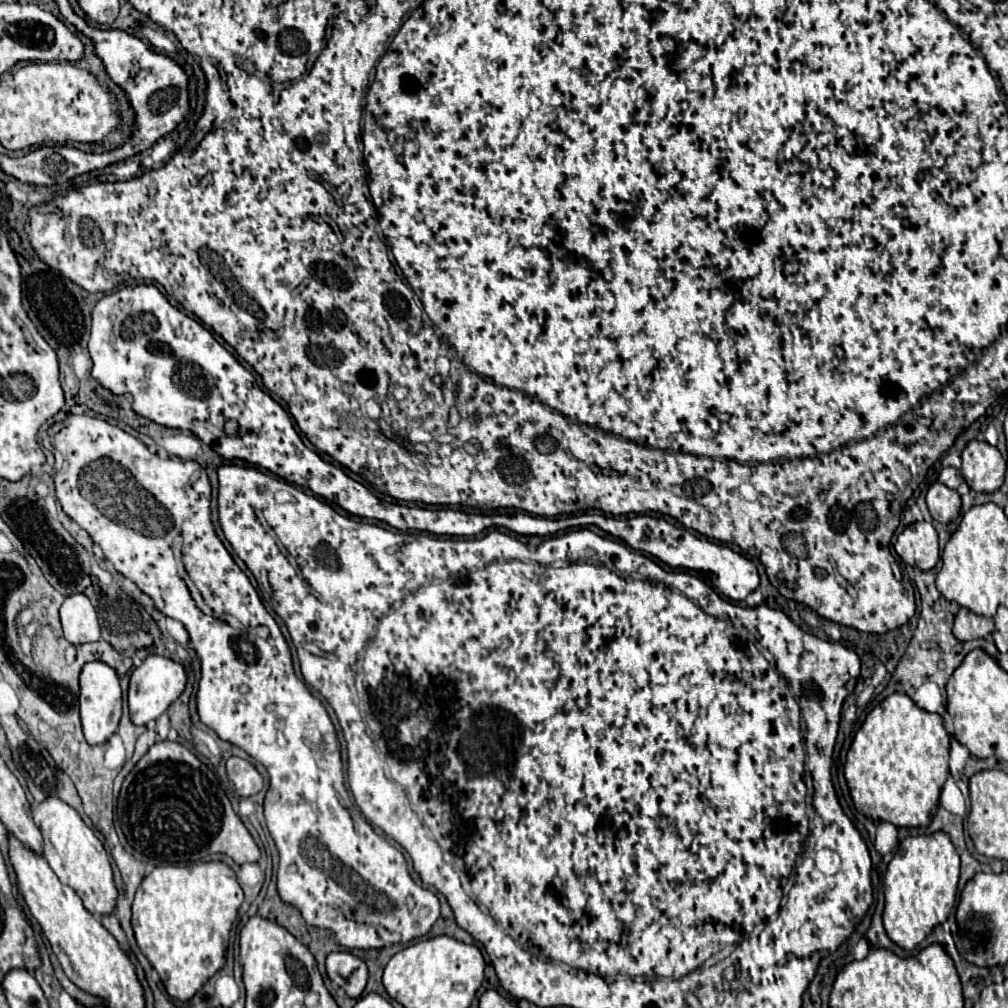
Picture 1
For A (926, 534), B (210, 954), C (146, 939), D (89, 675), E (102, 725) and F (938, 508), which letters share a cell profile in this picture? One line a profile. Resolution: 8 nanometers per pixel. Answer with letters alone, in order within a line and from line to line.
A
B C
D E
F

